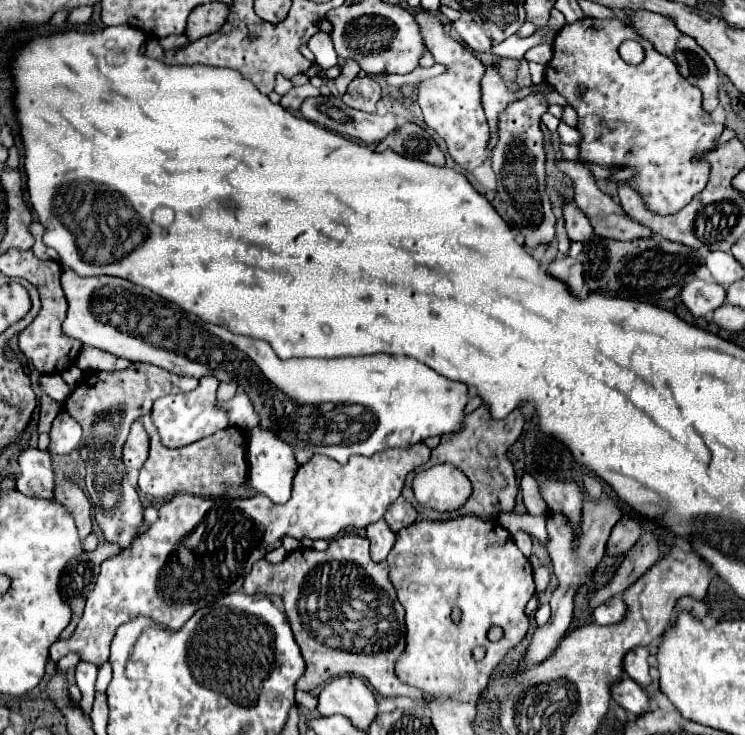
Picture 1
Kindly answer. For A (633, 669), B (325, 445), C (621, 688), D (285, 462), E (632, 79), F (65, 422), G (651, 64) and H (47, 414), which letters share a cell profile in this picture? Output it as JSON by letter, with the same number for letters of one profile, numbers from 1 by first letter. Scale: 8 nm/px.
{"A":1,"B":2,"C":3,"D":4,"E":5,"F":6,"G":5,"H":7}

